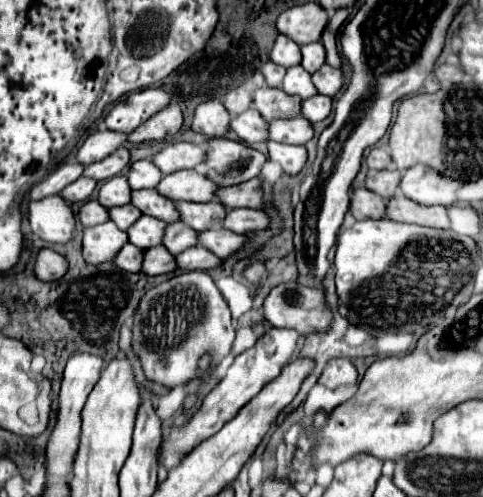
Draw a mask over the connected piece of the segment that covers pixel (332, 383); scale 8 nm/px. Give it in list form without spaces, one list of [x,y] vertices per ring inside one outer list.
[[[331,359],[323,375],[319,377],[319,383],[329,389],[335,389],[345,383],[357,383],[357,369],[349,359]]]

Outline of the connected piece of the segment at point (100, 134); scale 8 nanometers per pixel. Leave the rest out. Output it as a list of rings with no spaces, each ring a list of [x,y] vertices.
[[[97,131],[97,133],[87,137],[83,147],[79,149],[77,161],[83,163],[83,165],[97,163],[97,161],[109,157],[109,153],[115,153],[117,147],[121,147],[125,141],[127,141],[127,135],[123,135],[123,133]]]

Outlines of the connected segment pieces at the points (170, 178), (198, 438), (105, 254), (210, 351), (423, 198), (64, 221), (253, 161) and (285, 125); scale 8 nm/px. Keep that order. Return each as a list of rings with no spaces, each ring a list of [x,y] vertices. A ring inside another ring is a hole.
[[[193,169],[175,171],[171,175],[165,175],[161,179],[161,183],[157,185],[157,191],[173,201],[187,199],[187,201],[199,201],[199,203],[211,201],[213,193],[217,193],[217,189],[219,187],[213,185],[211,181],[207,181],[205,175],[201,175]]]
[[[271,327],[251,349],[237,355],[233,365],[227,369],[227,375],[203,399],[201,409],[197,409],[197,413],[193,413],[193,417],[189,417],[189,425],[181,425],[181,423],[173,425],[171,431],[165,435],[165,441],[161,441],[161,449],[157,453],[159,463],[163,463],[167,471],[173,469],[173,465],[177,465],[177,461],[181,461],[181,453],[187,453],[189,449],[193,449],[193,445],[199,445],[201,441],[209,439],[227,421],[231,421],[237,415],[237,411],[243,405],[247,405],[263,389],[265,383],[269,383],[273,377],[277,377],[285,363],[289,363],[293,359],[293,349],[295,349],[297,337],[299,337],[299,333],[293,329]]]
[[[113,221],[87,227],[83,233],[83,259],[89,265],[113,261],[113,255],[117,255],[127,241],[129,241],[127,233],[117,229]]]
[[[183,271],[159,285],[151,287],[139,301],[131,331],[133,331],[131,347],[133,347],[133,353],[141,361],[147,381],[159,383],[167,389],[175,389],[177,385],[189,385],[189,381],[209,379],[213,375],[213,371],[217,369],[217,365],[221,363],[221,359],[231,353],[233,339],[235,339],[235,329],[233,329],[229,307],[227,307],[223,295],[219,293],[217,285],[205,271]],[[203,355],[211,357],[211,365],[205,373],[199,373],[199,359]]]
[[[413,165],[403,173],[401,191],[421,205],[455,205],[457,189],[465,183],[433,173],[425,165]]]
[[[51,195],[41,201],[31,201],[29,223],[35,235],[49,243],[67,243],[73,239],[75,213],[61,195]]]
[[[209,139],[207,151],[207,177],[219,187],[237,185],[259,175],[267,157],[257,149],[229,141],[229,139]]]
[[[305,117],[277,119],[269,123],[269,139],[289,145],[305,145],[313,139],[313,125]]]

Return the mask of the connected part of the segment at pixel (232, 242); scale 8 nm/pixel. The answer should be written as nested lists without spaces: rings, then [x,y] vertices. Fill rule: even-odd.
[[[209,229],[209,231],[199,233],[199,245],[207,247],[209,251],[213,251],[221,259],[227,259],[229,255],[237,253],[247,243],[249,243],[247,235],[229,233],[229,229]]]

